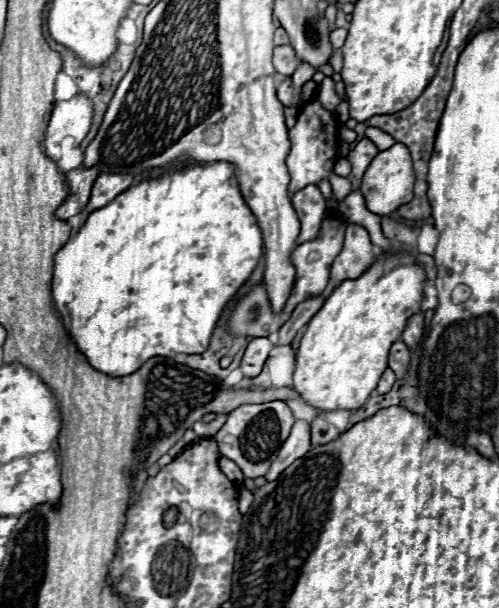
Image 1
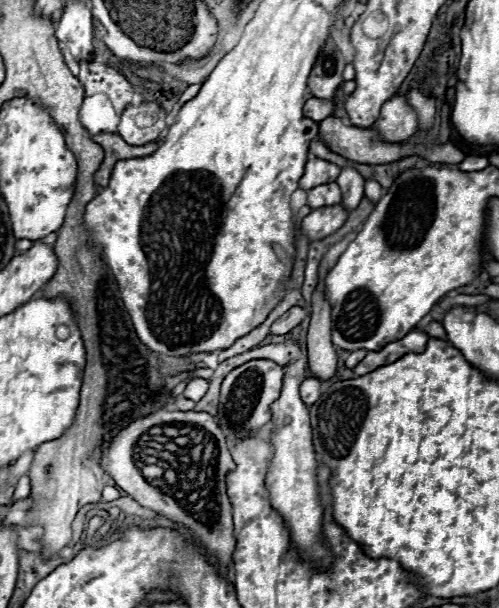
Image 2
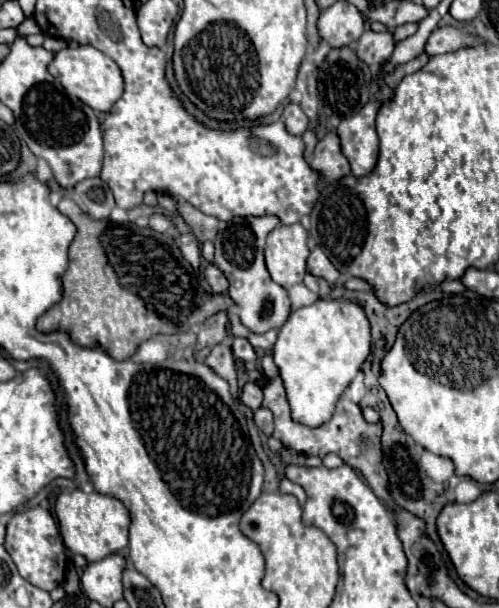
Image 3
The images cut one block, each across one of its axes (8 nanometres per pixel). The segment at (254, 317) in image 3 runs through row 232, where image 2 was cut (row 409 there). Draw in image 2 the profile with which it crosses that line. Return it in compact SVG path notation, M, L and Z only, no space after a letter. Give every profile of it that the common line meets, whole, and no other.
M250 360L238 368L234 368L222 382L220 390L220 406L216 414L216 422L226 434L230 442L242 440L250 436L250 432L260 432L272 418L270 404L278 398L282 388L282 372L284 368L272 360Z

